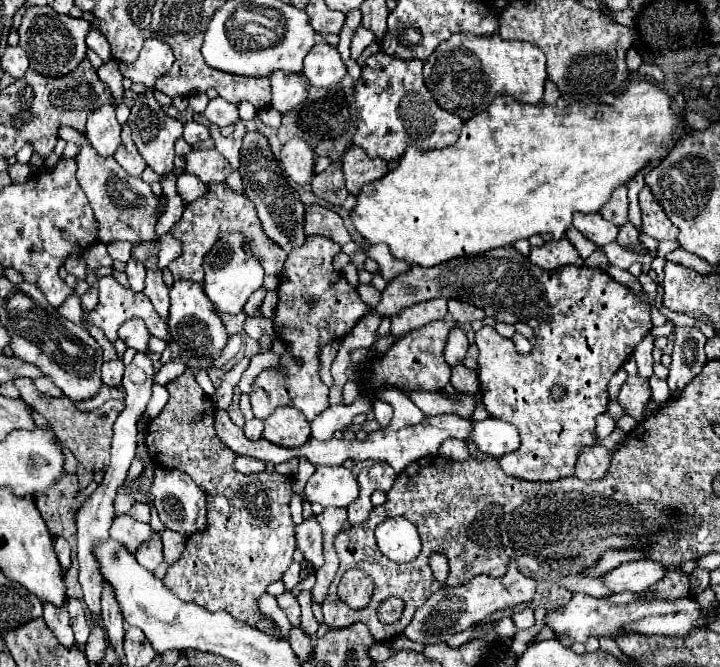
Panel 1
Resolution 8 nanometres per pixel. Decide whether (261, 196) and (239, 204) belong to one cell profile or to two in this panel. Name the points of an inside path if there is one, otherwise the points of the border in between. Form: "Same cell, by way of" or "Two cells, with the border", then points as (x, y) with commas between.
Two cells, with the border (243, 192), (243, 195), (255, 204), (265, 233), (270, 237), (270, 240), (278, 243), (284, 250)

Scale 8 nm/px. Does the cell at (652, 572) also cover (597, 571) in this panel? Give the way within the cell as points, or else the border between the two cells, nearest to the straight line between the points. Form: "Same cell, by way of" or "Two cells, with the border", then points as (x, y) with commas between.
Two cells, with the border (600, 579), (602, 576), (604, 576), (605, 573), (610, 572), (611, 569), (618, 568), (620, 564), (629, 561), (642, 560), (642, 558), (644, 558)

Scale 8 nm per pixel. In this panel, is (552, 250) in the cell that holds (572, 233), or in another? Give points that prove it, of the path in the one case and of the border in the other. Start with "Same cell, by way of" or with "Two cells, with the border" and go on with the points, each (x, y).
Two cells, with the border (565, 235), (584, 260)

